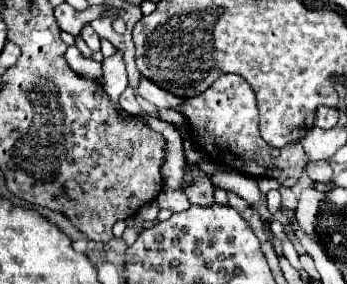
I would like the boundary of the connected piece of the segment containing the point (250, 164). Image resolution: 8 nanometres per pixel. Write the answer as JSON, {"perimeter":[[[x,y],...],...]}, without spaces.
{"perimeter":[[[224,74],[212,82],[212,86],[196,94],[194,98],[186,98],[182,108],[176,108],[190,126],[190,140],[198,150],[208,154],[210,160],[228,166],[240,174],[252,178],[274,178],[280,186],[292,188],[296,186],[302,170],[308,162],[308,156],[300,142],[286,144],[284,148],[268,146],[258,134],[258,108],[254,100],[252,88],[238,74]]]}

